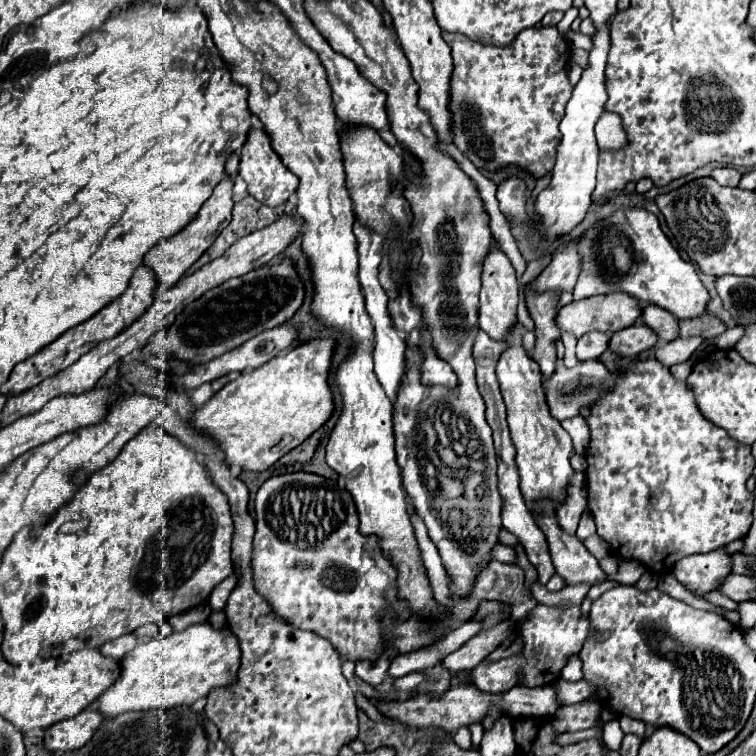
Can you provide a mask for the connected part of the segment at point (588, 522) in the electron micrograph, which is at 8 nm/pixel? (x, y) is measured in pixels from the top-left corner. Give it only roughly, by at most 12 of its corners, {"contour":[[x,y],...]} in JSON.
{"contour":[[589,511],[579,521],[576,536],[585,540],[596,530]]}

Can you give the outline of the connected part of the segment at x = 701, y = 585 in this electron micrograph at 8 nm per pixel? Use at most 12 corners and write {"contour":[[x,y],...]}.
{"contour":[[724,548],[678,560],[672,574],[688,590],[716,590],[730,574]]}

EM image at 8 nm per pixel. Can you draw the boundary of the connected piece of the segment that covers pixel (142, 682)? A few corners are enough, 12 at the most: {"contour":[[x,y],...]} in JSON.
{"contour":[[230,630],[138,644],[96,698],[104,718],[186,708],[238,680]]}

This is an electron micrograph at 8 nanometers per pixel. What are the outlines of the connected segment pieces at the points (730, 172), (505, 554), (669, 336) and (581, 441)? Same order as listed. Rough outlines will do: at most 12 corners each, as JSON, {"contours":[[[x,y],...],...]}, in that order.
{"contours":[[[716,166],[712,178],[722,186],[738,186],[740,172]],[[496,544],[490,554],[498,562],[512,562],[512,548]],[[648,304],[642,322],[662,340],[678,338],[678,320],[668,310]],[[582,416],[564,420],[562,426],[574,440],[574,452],[586,454],[590,428]]]}

